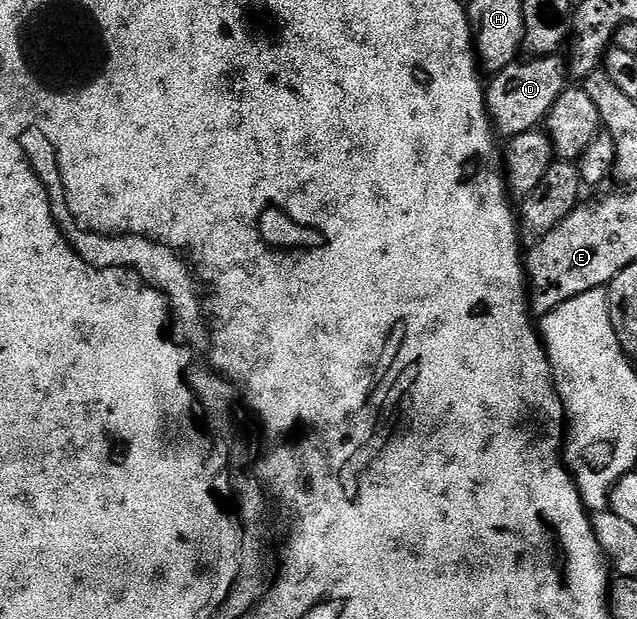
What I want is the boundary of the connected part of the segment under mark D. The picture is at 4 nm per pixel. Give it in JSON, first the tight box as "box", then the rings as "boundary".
{"box":[485,56,568,138],"boundary":[[[530,56],[529,61],[518,59],[501,73],[492,74],[485,91],[485,106],[489,108],[489,119],[502,138],[523,135],[538,128],[548,117],[551,107],[568,86],[568,66],[564,58]]]}

